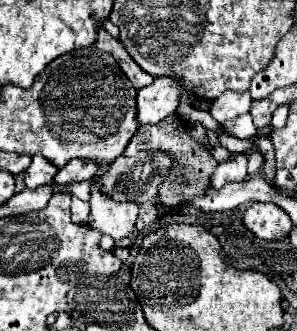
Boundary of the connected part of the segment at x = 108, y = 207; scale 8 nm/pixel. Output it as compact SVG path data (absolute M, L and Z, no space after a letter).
M99 185L91 189L91 215L89 225L101 233L111 235L113 239L127 237L137 221L139 205L137 203L119 203L107 197L105 193L99 193Z

